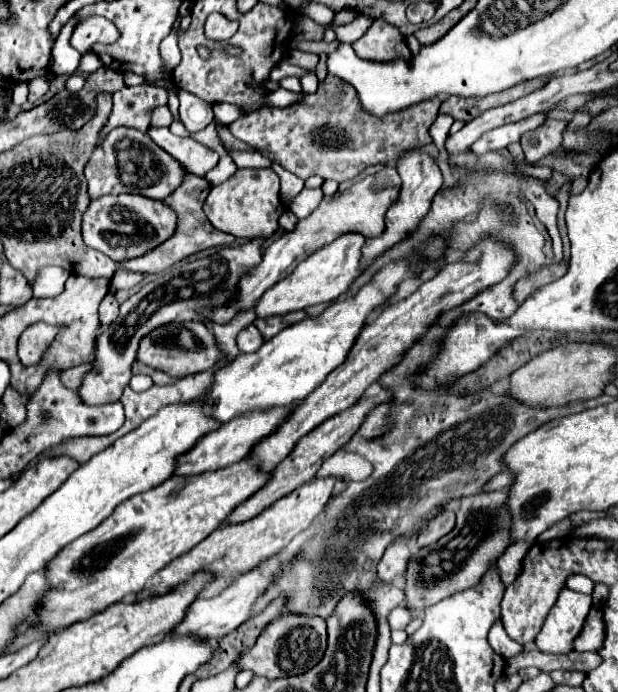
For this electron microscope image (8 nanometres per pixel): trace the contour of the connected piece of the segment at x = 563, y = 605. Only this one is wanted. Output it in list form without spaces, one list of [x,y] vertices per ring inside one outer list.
[[[563,588],[535,640],[539,650],[551,654],[571,652],[575,638],[583,630],[589,608],[591,596]]]

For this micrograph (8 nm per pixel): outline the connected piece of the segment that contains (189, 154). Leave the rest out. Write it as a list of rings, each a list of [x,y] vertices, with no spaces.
[[[151,126],[149,128],[149,136],[167,154],[171,154],[177,162],[181,162],[183,168],[187,168],[191,174],[205,176],[219,162],[219,154],[215,154],[213,150],[197,144],[193,138],[179,138],[175,134],[171,134],[169,128],[155,128],[155,126]]]

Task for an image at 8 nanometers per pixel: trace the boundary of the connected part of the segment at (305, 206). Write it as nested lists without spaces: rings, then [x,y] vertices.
[[[317,188],[317,190],[301,190],[293,200],[291,200],[291,204],[289,204],[289,210],[297,216],[297,218],[305,218],[305,216],[309,216],[317,206],[319,206],[319,202],[323,200],[323,192],[321,192],[321,188]]]

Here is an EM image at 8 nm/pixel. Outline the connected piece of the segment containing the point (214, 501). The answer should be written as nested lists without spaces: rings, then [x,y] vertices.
[[[245,458],[211,472],[171,476],[151,490],[131,496],[95,532],[87,532],[87,536],[81,536],[51,560],[47,566],[51,592],[39,608],[43,612],[41,626],[45,630],[67,628],[115,602],[137,596],[153,574],[221,528],[243,500],[271,480],[271,474],[271,470],[261,470],[255,458]]]

